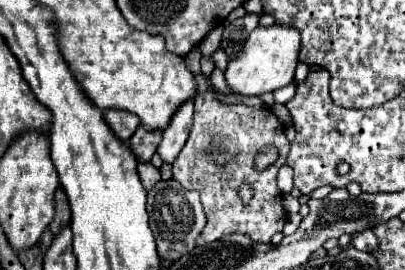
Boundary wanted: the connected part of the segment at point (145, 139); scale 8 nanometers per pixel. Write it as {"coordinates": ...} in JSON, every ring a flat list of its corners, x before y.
{"coordinates":[[139,126,137,132,133,134,133,138,129,140,129,146,139,162,149,162,151,156,155,154,159,142,161,142,161,132,157,132,157,130,147,132,143,126]]}

